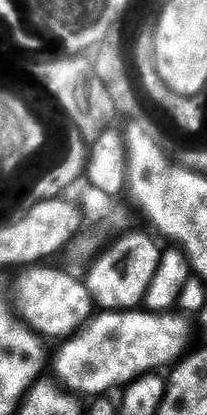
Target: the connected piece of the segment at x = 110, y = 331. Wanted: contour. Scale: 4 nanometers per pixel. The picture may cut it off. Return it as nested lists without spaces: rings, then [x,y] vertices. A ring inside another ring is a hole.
[[[145,309],[127,310],[125,312],[98,312],[90,321],[78,331],[77,334],[65,339],[58,350],[58,355],[53,355],[53,377],[70,394],[83,396],[82,394],[98,394],[94,396],[106,396],[109,390],[117,391],[125,388],[145,374],[161,371],[161,366],[170,368],[183,357],[182,352],[190,340],[190,326],[182,318],[177,318],[177,313],[152,314]]]

